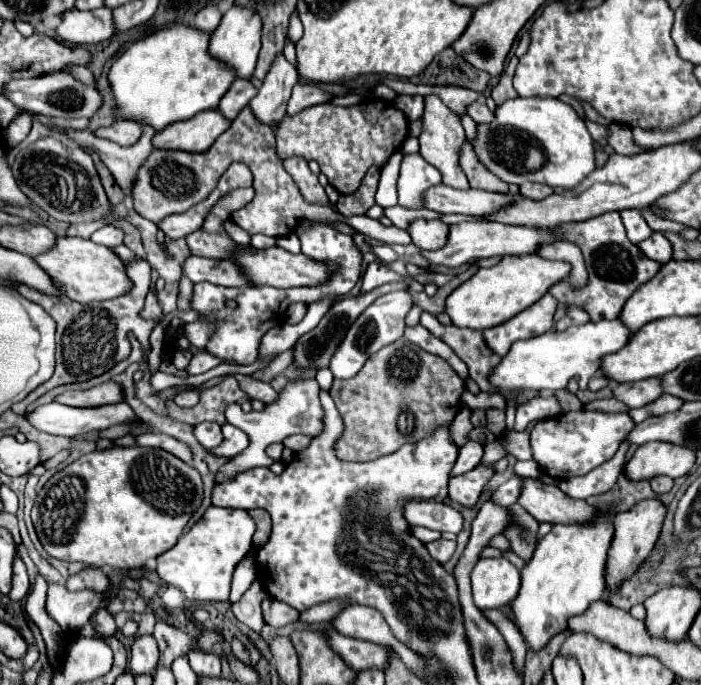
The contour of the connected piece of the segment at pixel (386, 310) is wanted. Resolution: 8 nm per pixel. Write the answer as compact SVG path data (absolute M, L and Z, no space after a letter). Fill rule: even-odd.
M401 290L401 292L391 292L387 296L377 298L359 318L357 322L353 322L345 334L345 338L341 340L339 348L333 352L331 358L331 372L335 378L351 378L353 374L359 372L359 368L365 364L365 360L375 354L379 348L393 344L395 340L399 340L403 336L405 330L405 316L411 310L413 300L411 294Z

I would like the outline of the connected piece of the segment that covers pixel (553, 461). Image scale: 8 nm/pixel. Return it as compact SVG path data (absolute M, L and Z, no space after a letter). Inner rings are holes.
M575 410L555 418L541 420L531 430L531 448L535 462L553 478L583 476L599 464L613 458L623 438L631 432L635 422L627 412L597 412L597 410Z

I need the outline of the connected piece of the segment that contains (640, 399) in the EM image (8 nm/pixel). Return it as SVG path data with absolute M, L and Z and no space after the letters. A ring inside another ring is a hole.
M649 378L649 380L637 380L637 382L619 382L613 388L613 396L623 402L627 408L641 408L657 396L661 396L661 386L659 380Z

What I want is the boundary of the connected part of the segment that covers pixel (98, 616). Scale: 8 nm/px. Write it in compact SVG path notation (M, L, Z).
M99 610L93 614L93 624L97 628L97 632L105 634L105 636L115 636L117 632L117 624L113 620L113 616L107 610Z

